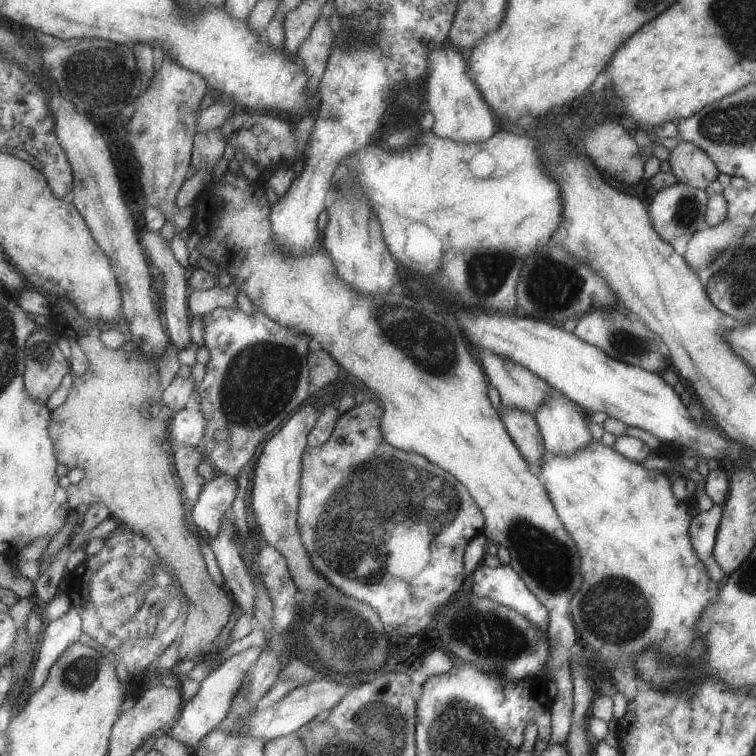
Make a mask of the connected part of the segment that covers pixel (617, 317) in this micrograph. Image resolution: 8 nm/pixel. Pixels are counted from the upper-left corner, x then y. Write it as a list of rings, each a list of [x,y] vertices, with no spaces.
[[[596,309],[586,313],[577,322],[573,333],[601,348],[608,356],[647,371],[664,374],[671,370],[670,358],[667,355],[663,340],[650,330],[650,327],[639,317],[623,309]]]

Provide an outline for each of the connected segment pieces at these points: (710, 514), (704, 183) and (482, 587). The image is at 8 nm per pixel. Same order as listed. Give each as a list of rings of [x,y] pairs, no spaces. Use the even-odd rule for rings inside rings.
[[[713,505],[708,511],[699,511],[691,518],[689,533],[691,543],[705,564],[709,577],[715,582],[722,584],[727,578],[724,570],[714,558],[713,548],[717,537],[718,527],[723,515],[720,505]]]
[[[680,141],[668,159],[678,182],[697,189],[706,189],[719,175],[714,161],[695,144]]]
[[[481,564],[474,571],[474,594],[482,599],[492,599],[502,606],[514,609],[525,616],[542,634],[549,627],[548,609],[526,586],[511,565],[490,568]]]

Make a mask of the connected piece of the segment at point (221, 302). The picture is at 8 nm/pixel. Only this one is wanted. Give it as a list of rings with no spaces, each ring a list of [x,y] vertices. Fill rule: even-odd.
[[[218,285],[209,291],[192,290],[189,300],[193,315],[205,317],[220,307],[228,309],[238,309],[240,302],[236,290],[230,288],[220,288]]]

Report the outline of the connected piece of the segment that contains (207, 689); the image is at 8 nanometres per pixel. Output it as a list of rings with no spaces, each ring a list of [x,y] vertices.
[[[251,647],[226,661],[220,669],[204,679],[200,692],[190,702],[186,703],[179,722],[169,733],[176,740],[195,749],[208,736],[210,731],[213,731],[221,722],[226,720],[226,717],[231,711],[234,697],[246,682],[248,682],[251,666],[258,662],[263,652],[264,648]]]

